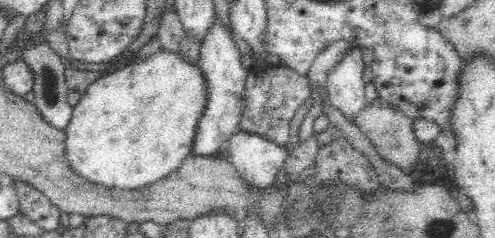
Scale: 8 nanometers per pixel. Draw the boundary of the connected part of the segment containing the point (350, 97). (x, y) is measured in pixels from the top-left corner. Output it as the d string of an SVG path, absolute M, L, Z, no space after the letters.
M349 47L344 59L338 61L326 77L328 103L336 106L351 122L367 104L364 98L367 83L362 80L365 67L361 48Z

